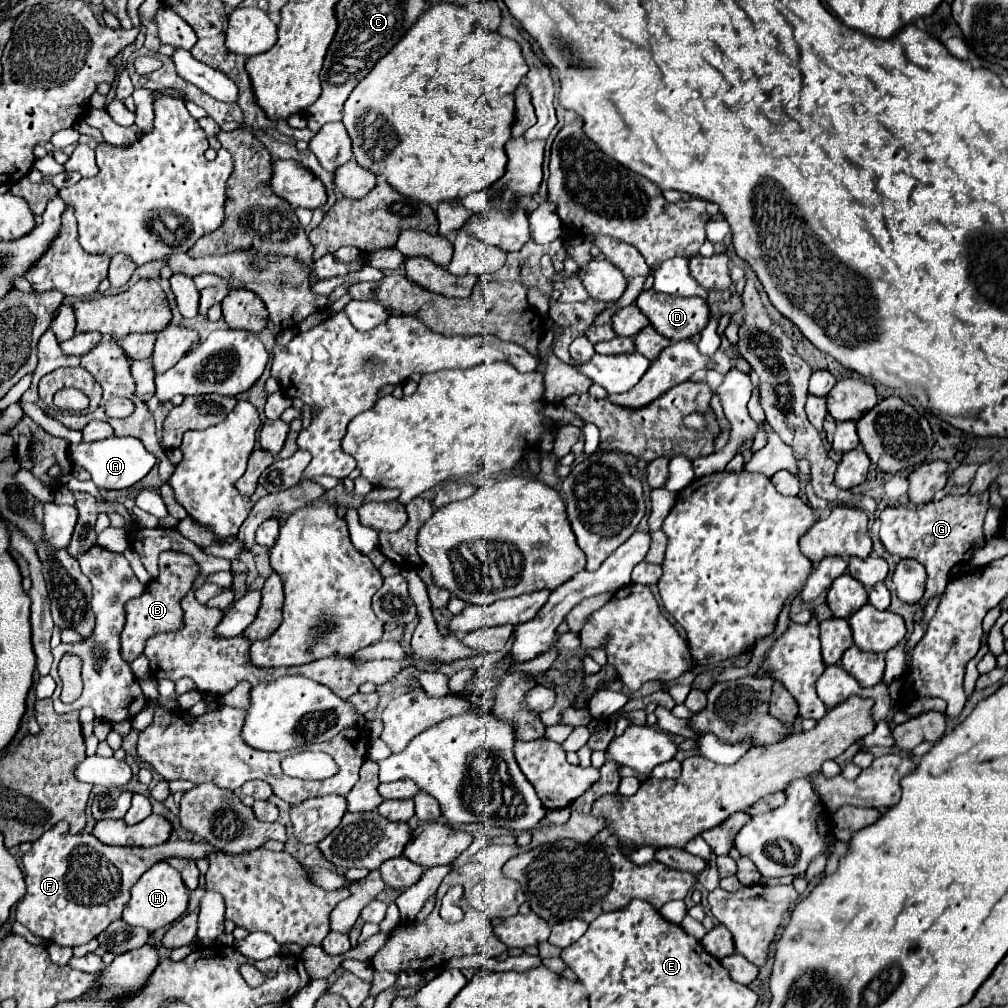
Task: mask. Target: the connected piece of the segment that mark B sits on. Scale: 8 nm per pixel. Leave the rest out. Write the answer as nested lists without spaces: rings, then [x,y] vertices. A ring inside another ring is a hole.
[[[164,551],[159,556],[159,579],[151,581],[145,589],[145,593],[137,599],[131,599],[125,607],[127,611],[127,623],[121,633],[121,655],[129,663],[143,653],[145,641],[163,631],[177,631],[181,627],[183,619],[183,609],[179,605],[181,597],[191,589],[193,579],[195,579],[195,561],[185,555],[185,553],[175,553],[175,551]]]

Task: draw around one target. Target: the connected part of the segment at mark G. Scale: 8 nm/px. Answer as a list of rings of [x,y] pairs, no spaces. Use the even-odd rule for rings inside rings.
[[[987,491],[971,495],[947,495],[941,501],[929,501],[921,507],[897,505],[885,507],[879,515],[879,539],[891,555],[899,557],[913,557],[927,569],[927,587],[925,595],[919,601],[921,609],[937,595],[941,595],[949,583],[949,571],[965,563],[973,557],[977,549],[985,545],[983,521],[989,509],[989,495]]]

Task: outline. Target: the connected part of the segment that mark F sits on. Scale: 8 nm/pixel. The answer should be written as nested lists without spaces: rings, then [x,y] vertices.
[[[57,823],[33,843],[29,853],[23,855],[27,893],[17,905],[17,921],[25,925],[33,935],[43,937],[45,941],[53,941],[63,947],[89,943],[103,929],[107,929],[109,923],[121,917],[121,911],[129,899],[129,889],[151,865],[171,855],[199,859],[199,857],[207,857],[211,851],[213,847],[203,841],[167,841],[155,847],[109,847],[97,841],[93,835],[85,835],[85,833],[71,835],[67,823]]]

